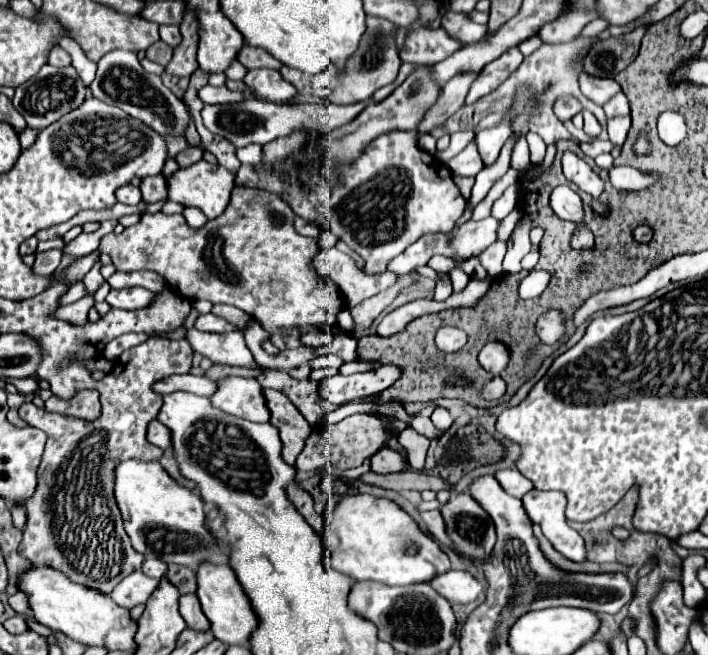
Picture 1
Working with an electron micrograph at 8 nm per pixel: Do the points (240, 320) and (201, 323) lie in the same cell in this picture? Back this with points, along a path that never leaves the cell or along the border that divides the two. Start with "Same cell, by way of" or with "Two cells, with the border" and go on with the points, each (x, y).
Two cells, with the border (211, 313), (214, 314), (214, 316), (224, 318), (226, 322), (230, 322), (230, 324), (233, 324), (237, 328), (237, 331)

